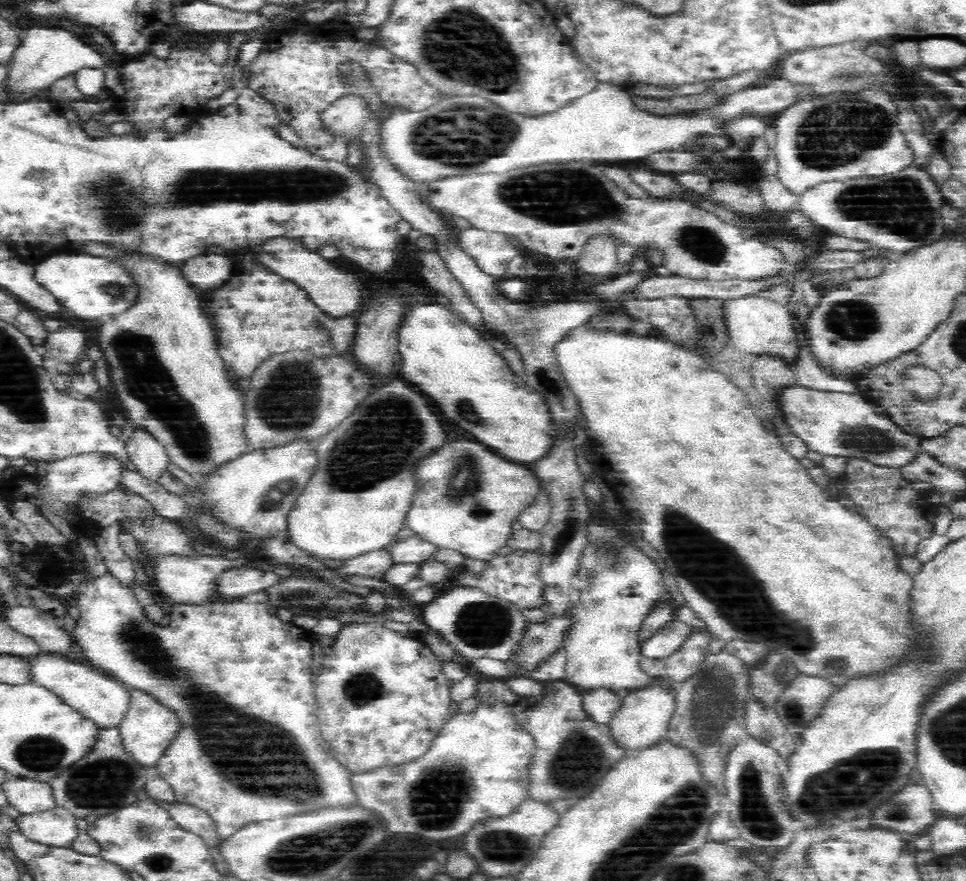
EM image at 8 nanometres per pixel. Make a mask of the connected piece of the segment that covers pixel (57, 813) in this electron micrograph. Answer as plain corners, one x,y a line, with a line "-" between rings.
60,806
32,815
22,814
16,823
28,838
46,845
70,847
80,834
76,817

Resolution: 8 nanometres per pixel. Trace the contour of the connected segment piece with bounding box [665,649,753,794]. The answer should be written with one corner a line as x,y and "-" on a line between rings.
722,649
717,654
706,655
700,672
678,684
675,714
665,736
668,741
694,749
702,763
704,777
724,794
725,788
721,782
727,754
740,738
749,736
746,706
753,700
749,691
750,679
750,669
731,652

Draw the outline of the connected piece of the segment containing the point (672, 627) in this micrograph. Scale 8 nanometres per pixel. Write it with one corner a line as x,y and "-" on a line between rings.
673,618
656,633
656,636
646,642
646,645
640,649
641,654
649,659
666,659
667,656
684,647
692,634
694,634
694,628
691,625

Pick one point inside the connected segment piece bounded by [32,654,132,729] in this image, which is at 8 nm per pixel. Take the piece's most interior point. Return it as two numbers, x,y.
105,701

